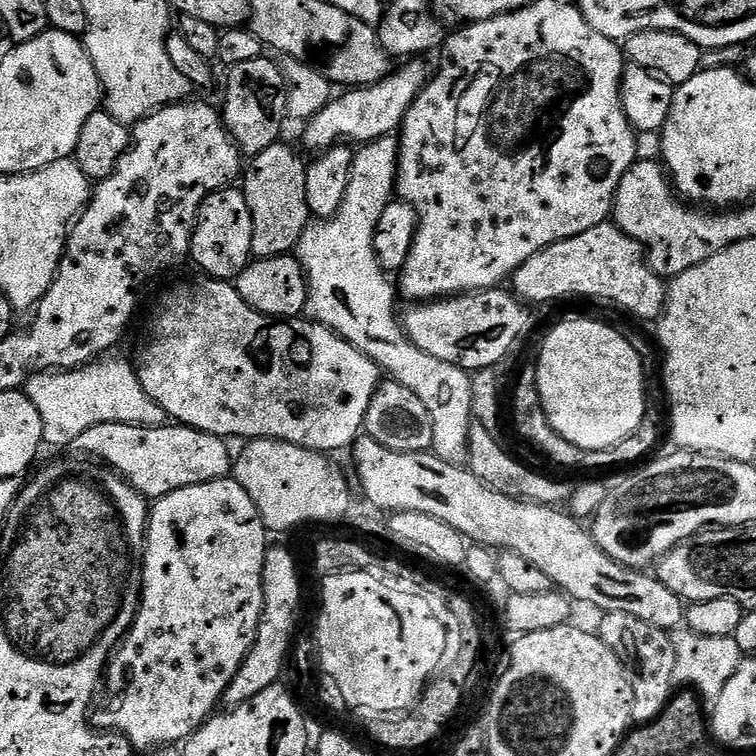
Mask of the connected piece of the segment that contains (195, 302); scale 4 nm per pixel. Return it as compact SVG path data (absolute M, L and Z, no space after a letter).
M211 278L199 279L193 284L180 284L177 288L170 289L157 302L156 309L152 312L152 321L148 324L148 337L145 338L144 345L140 348L140 357L134 360L136 377L140 380L142 390L150 394L150 398L154 398L154 402L158 402L158 406L162 406L162 410L175 423L184 424L188 428L197 428L215 436L225 438L244 436L245 441L285 440L321 454L333 454L332 452L338 451L339 448L347 449L355 444L364 427L370 398L382 379L380 367L370 358L366 358L366 354L350 346L350 342L343 340L338 333L331 332L326 326L317 324L308 318L277 318L255 312L249 304L242 302L235 283Z

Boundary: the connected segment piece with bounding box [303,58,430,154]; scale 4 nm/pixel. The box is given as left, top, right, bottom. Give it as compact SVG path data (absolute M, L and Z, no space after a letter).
M420 58L405 59L401 68L400 65L393 67L388 76L378 83L345 91L345 96L337 95L313 120L303 125L305 146L312 154L319 154L326 148L337 147L341 142L363 146L372 140L393 135L406 118L410 106L419 98L420 91L428 85L430 68L428 72L424 62Z

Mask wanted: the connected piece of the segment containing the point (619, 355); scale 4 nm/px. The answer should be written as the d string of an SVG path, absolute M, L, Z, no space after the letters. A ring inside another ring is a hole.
M564 320L544 340L540 361L534 364L536 389L550 426L566 442L586 450L606 450L622 442L646 419L644 412L644 360L619 332L600 320Z

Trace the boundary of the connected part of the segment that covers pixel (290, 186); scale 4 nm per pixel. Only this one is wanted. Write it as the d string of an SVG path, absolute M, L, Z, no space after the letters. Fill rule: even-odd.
M277 142L262 150L262 154L251 157L242 176L242 191L252 219L252 256L261 260L289 255L310 223L306 202L306 160L284 143Z

